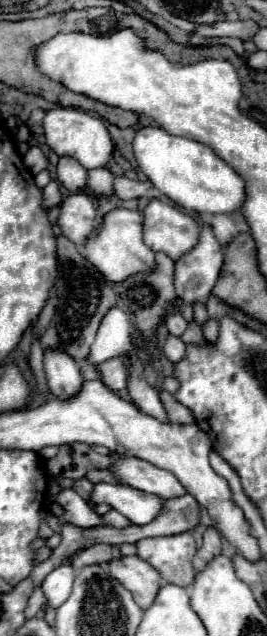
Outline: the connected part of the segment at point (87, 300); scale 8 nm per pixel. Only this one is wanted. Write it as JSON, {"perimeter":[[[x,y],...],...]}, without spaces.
{"perimeter":[[[63,234],[57,236],[57,278],[55,278],[55,294],[57,294],[57,308],[55,314],[47,326],[47,330],[41,336],[43,348],[55,348],[65,350],[75,360],[83,360],[89,354],[89,348],[95,340],[95,332],[99,328],[99,322],[103,316],[117,304],[117,294],[113,286],[91,266],[77,246],[67,240]]]}

